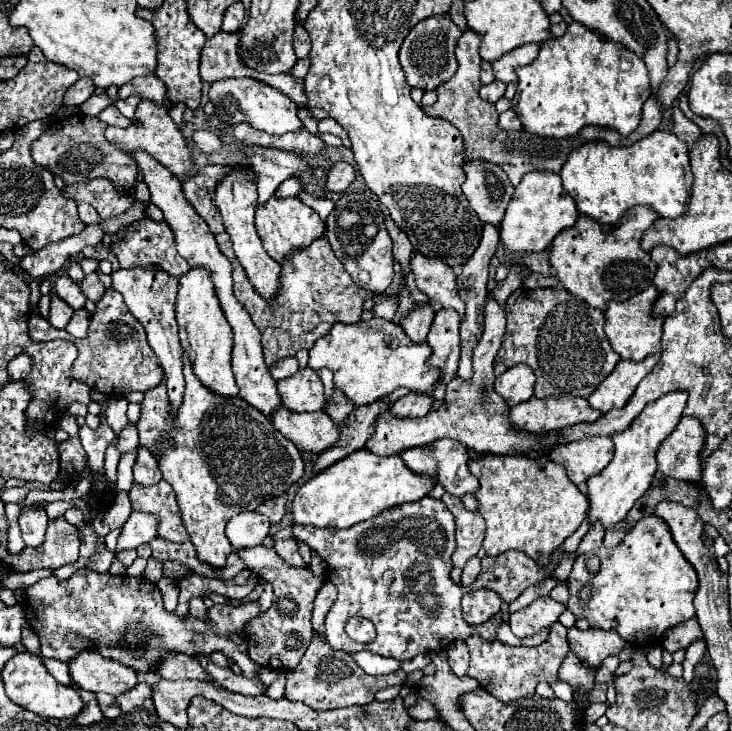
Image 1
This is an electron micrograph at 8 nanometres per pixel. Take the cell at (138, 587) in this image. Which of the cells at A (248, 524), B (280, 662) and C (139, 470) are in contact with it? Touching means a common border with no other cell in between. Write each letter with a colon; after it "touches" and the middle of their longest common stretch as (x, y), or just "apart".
A: apart
B: touches (250, 657)
C: apart

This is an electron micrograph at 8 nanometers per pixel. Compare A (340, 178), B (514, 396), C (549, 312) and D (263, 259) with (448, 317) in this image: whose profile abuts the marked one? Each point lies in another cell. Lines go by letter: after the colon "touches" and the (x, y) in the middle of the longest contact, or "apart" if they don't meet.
A: apart
B: apart
C: apart
D: apart

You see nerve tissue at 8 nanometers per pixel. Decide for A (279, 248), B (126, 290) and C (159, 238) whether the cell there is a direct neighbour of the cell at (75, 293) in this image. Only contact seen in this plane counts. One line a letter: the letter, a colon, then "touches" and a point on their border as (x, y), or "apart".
A: apart
B: apart
C: apart

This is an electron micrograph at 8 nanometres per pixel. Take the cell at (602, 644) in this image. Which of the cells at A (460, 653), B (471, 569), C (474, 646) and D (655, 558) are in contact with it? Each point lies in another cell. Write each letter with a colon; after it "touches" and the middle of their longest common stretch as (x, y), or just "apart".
A: apart
B: apart
C: touches (567, 639)
D: touches (611, 628)

